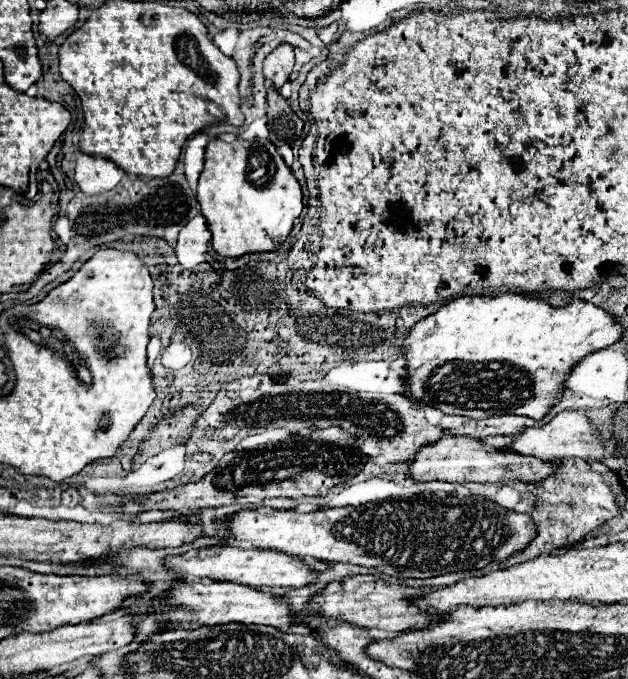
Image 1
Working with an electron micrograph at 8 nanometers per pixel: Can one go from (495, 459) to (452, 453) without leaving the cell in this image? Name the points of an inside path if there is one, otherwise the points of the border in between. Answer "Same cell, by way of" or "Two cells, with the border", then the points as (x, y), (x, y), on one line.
Same cell, by way of (473, 453)

